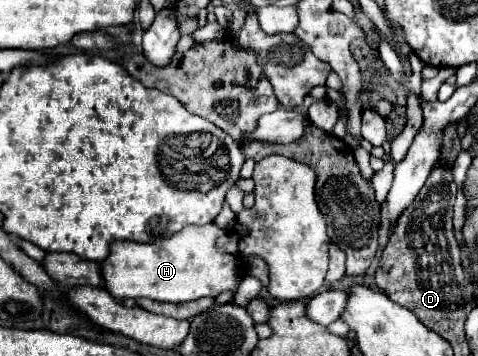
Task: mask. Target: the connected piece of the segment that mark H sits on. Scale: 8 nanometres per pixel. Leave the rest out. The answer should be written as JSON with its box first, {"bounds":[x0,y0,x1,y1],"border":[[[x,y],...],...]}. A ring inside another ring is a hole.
{"bounds":[101,224,243,302],"border":[[[215,224],[187,226],[171,238],[139,244],[139,242],[111,242],[107,260],[101,262],[105,290],[117,298],[151,298],[159,302],[189,302],[203,296],[219,296],[225,290],[237,288],[239,270],[243,272],[243,258],[237,252],[239,236],[235,230],[221,230]]]}

